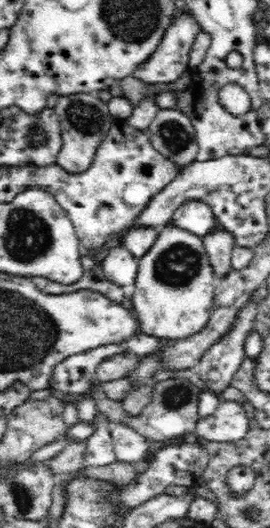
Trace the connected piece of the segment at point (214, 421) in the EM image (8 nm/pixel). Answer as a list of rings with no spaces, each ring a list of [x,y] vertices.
[[[222,399],[212,416],[197,421],[195,432],[210,441],[238,441],[246,435],[249,424],[240,404]]]

